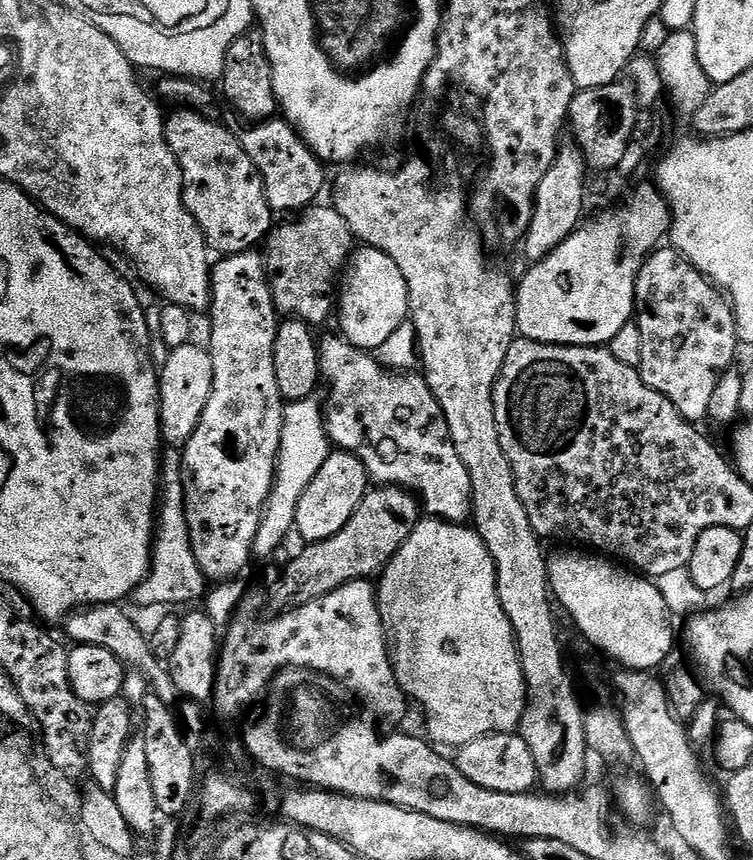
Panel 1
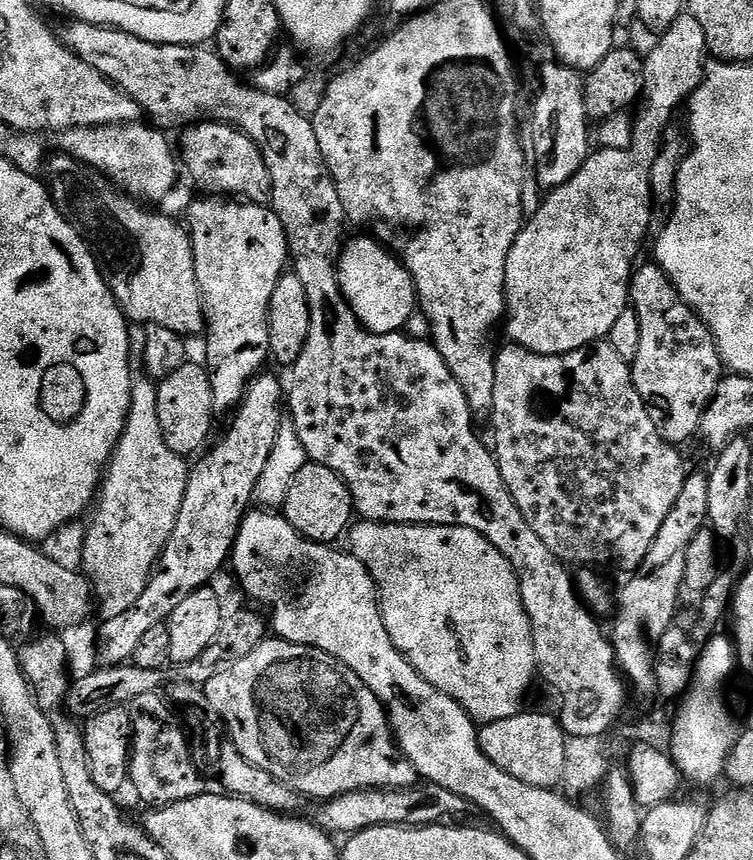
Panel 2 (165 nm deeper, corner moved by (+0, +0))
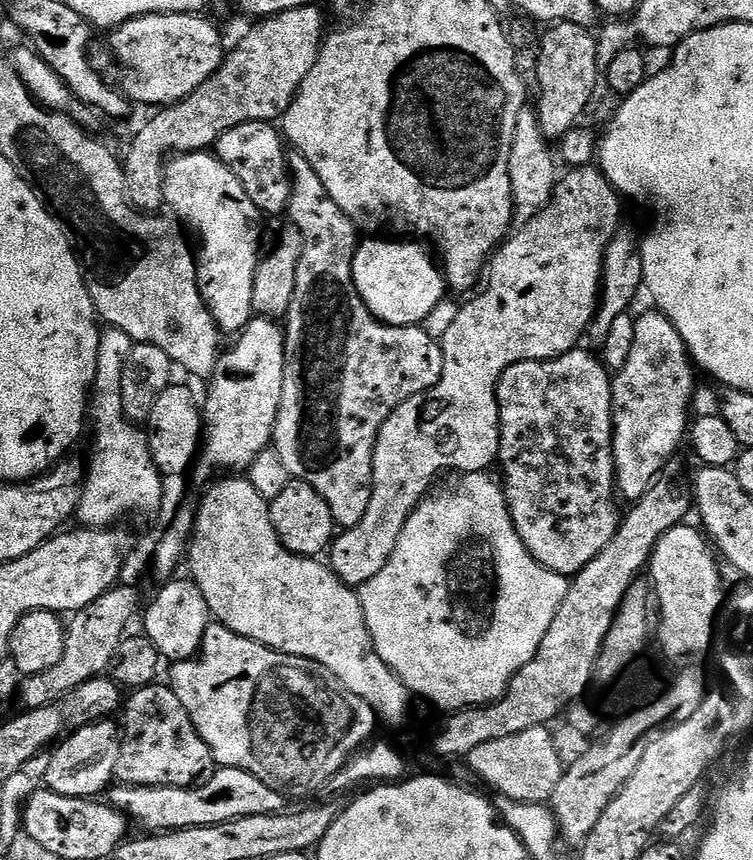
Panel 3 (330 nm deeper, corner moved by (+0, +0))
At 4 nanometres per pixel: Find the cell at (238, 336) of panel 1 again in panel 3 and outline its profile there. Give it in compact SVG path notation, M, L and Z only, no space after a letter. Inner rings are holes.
M205 150L203 152L182 152L173 155L171 159L165 163L164 166L164 204L167 207L172 207L171 215L175 217L177 221L189 233L200 232L200 252L198 248L198 259L196 261L196 281L200 287L200 293L204 299L204 304L210 310L210 314L214 318L217 328L220 329L221 333L228 334L238 334L241 329L248 324L249 320L253 319L254 313L252 311L252 294L254 292L254 274L256 273L256 268L259 266L262 259L262 251L260 252L260 236L256 231L260 228L260 220L262 221L262 213L259 208L254 206L254 202L250 198L250 194L246 194L246 190L242 186L242 182L236 177L235 171L229 168L228 165L221 162L219 156L213 154L211 151Z

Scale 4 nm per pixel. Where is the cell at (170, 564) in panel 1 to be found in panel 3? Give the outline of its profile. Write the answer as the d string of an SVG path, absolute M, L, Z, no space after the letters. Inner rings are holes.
M107 326L101 329L95 381L89 392L88 420L94 436L75 514L81 527L111 527L114 520L127 513L151 515L162 498L162 476L149 452L147 435L130 421L122 406L121 370L133 343L124 331Z

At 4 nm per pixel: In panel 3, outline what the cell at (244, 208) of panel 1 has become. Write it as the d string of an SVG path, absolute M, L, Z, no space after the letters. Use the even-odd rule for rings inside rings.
M251 120L234 130L226 130L214 146L215 155L221 162L235 170L236 177L242 182L246 194L265 217L283 217L288 210L288 200L292 197L292 177L290 164L284 160L285 141L282 132L275 123L266 120Z

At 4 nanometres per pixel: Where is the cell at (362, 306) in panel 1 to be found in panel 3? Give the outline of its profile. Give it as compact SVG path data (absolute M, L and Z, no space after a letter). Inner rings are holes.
M361 239L352 259L354 286L362 302L376 319L399 328L423 325L423 320L439 306L446 293L446 281L437 261L436 264L432 261L433 253L423 243L408 243L412 244Z

